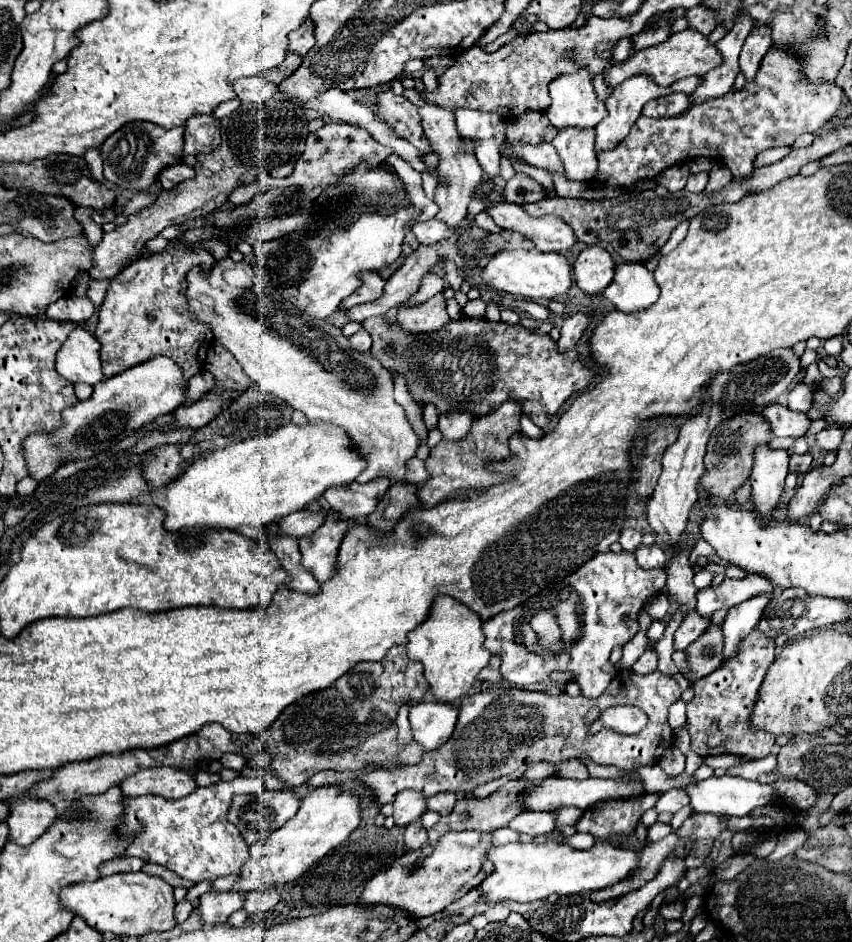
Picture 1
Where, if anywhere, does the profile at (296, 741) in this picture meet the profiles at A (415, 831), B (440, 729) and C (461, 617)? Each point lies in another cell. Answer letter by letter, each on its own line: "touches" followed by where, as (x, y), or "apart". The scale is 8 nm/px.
A: apart
B: touches (419, 744)
C: touches (421, 665)

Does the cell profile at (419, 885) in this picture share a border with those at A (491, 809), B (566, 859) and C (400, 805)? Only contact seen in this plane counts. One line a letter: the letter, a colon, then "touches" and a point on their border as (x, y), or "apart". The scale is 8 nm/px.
A: touches (468, 830)
B: touches (490, 864)
C: apart

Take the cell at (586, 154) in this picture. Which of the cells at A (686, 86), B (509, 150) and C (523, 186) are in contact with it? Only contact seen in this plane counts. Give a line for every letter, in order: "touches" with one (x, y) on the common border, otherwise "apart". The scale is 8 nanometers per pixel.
A: touches (594, 140)
B: touches (560, 158)
C: apart

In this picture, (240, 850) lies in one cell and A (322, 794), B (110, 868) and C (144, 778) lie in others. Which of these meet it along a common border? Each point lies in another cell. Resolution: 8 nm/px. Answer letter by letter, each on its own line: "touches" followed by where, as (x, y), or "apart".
A: touches (245, 860)
B: touches (132, 856)
C: touches (160, 795)

